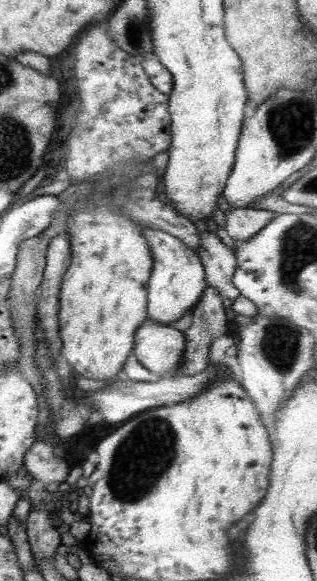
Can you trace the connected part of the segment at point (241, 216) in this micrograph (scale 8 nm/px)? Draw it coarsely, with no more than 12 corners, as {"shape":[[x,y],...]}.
{"shape":[[236,208],[225,213],[225,229],[249,240],[275,217],[265,209]]}

